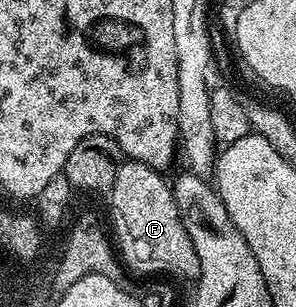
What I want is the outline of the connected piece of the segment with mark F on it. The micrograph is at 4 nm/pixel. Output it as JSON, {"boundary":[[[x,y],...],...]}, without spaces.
{"boundary":[[[121,162],[110,192],[116,231],[120,234],[118,247],[124,250],[125,260],[133,259],[136,263],[145,263],[152,271],[169,271],[195,281],[200,278],[198,253],[194,253],[194,241],[190,241],[190,233],[186,233],[186,225],[182,225],[172,188],[164,177],[145,163]]]}

